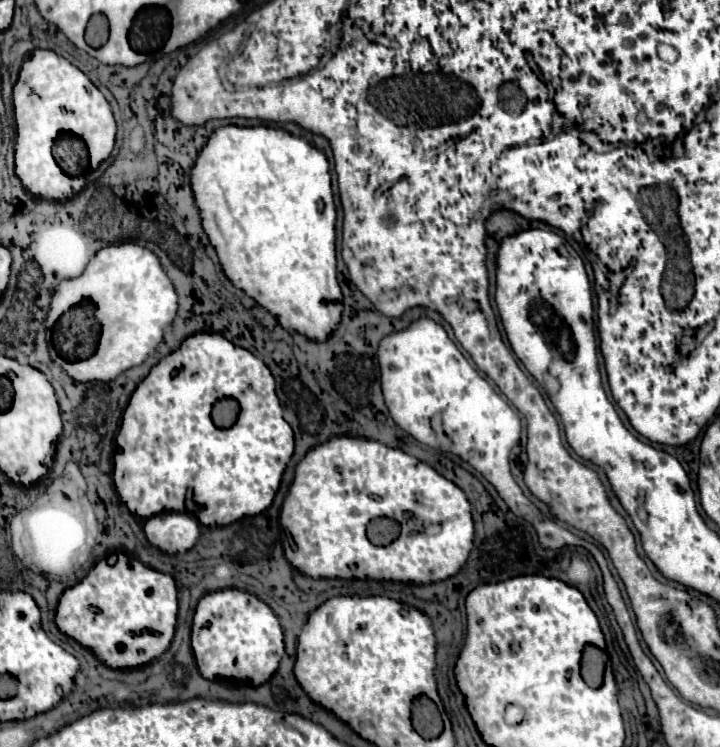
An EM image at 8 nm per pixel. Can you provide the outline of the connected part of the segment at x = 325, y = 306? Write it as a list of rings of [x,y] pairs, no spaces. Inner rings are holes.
[[[224,126],[210,136],[196,160],[192,192],[226,278],[266,308],[282,328],[326,342],[338,330],[344,306],[336,278],[336,210],[324,152],[280,128]]]

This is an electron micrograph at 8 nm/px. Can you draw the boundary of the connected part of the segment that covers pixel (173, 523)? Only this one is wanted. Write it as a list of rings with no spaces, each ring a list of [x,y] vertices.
[[[164,512],[146,520],[144,534],[148,542],[160,548],[162,552],[178,554],[178,552],[188,552],[196,544],[200,528],[198,520],[188,514]]]

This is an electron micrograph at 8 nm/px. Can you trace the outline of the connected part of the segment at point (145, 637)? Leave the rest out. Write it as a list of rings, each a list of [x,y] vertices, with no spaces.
[[[118,554],[114,566],[104,560],[84,576],[76,586],[64,590],[56,624],[58,628],[90,648],[100,662],[110,668],[140,668],[158,660],[174,638],[178,612],[178,590],[172,576],[146,568],[128,554]]]

